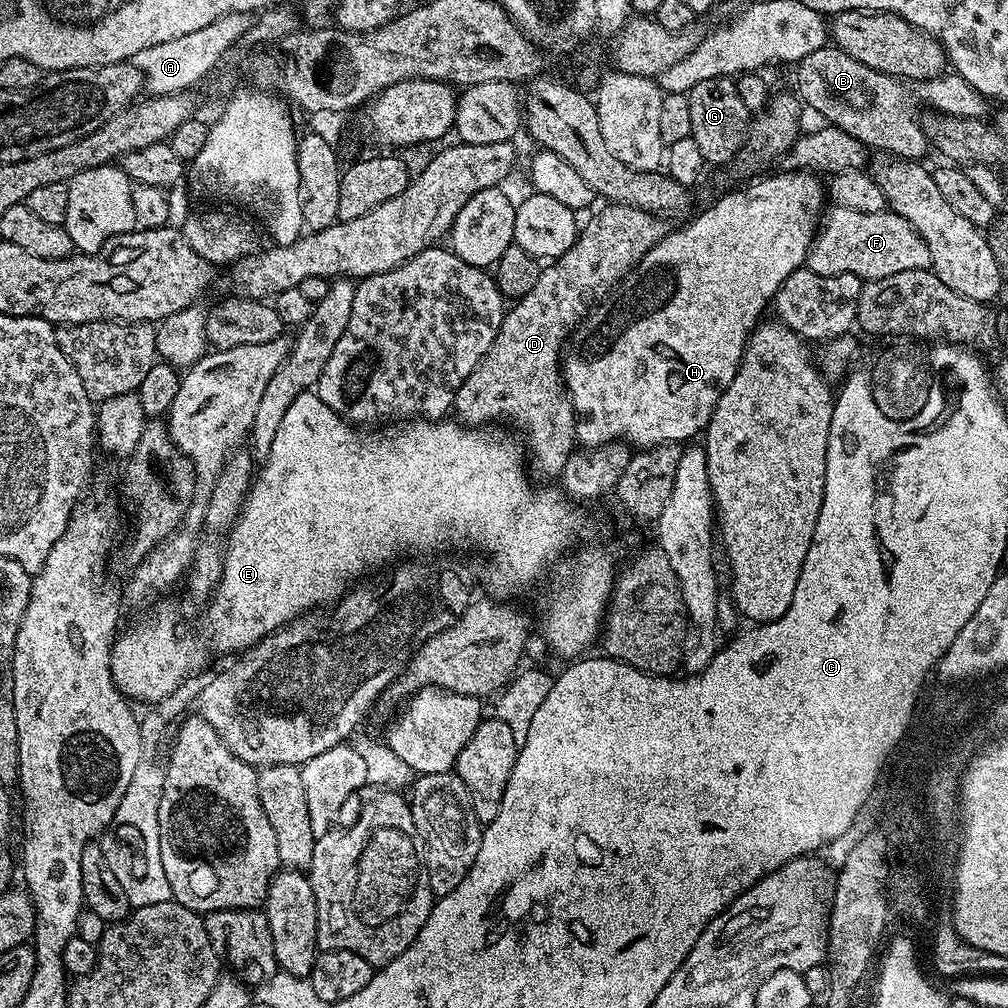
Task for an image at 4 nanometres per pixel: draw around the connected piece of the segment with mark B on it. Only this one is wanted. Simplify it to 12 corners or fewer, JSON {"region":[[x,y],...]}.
{"region":[[825,46],[794,92],[865,148],[919,161],[920,104],[980,118],[961,76],[905,82]]}

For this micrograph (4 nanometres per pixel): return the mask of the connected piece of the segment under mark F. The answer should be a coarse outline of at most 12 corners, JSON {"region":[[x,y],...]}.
{"region":[[827,209],[808,247],[814,274],[861,282],[931,269],[897,212]]}

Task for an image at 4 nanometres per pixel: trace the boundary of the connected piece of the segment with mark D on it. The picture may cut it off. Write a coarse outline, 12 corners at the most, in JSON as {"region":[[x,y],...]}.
{"region":[[609,203],[505,311],[456,392],[465,426],[512,419],[537,481],[576,440],[572,329],[666,234]]}

